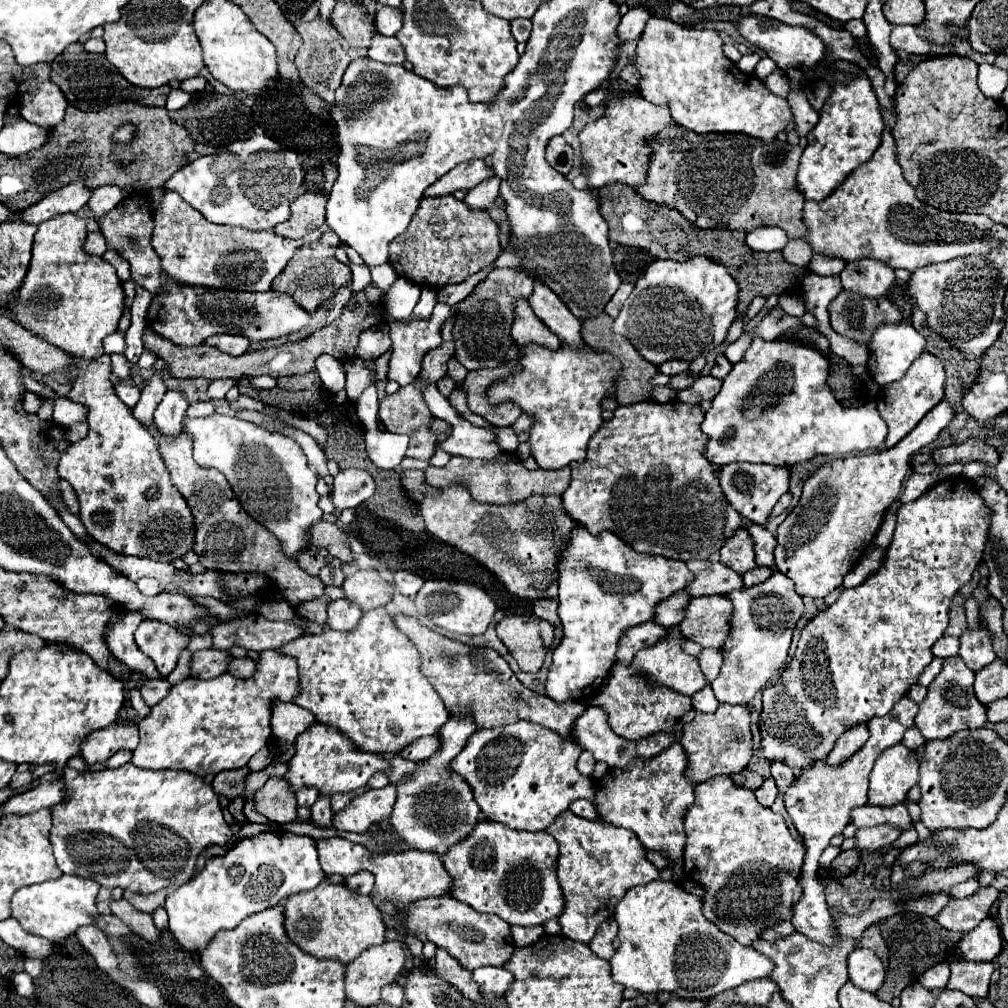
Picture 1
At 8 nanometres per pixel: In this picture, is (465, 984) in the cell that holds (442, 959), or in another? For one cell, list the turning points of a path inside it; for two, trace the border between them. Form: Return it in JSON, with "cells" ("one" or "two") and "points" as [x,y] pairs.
{"cells":"one","points":[[449,975]]}

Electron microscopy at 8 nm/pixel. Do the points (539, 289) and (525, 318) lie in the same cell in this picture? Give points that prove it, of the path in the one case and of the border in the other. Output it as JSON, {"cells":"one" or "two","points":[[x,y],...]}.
{"cells":"two","points":[[528,299],[533,312],[543,321],[545,326],[548,326],[561,339],[562,345]]}

